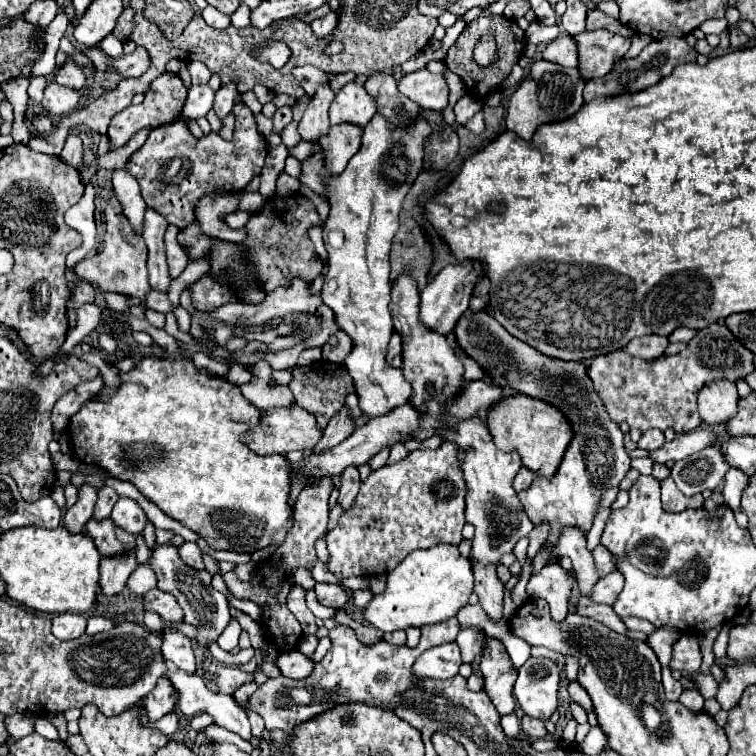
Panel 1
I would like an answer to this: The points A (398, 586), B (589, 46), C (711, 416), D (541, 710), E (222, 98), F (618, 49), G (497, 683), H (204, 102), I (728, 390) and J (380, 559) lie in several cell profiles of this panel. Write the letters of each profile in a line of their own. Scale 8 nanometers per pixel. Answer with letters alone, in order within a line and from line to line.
A
B F
C I
D
E
G
H
J

